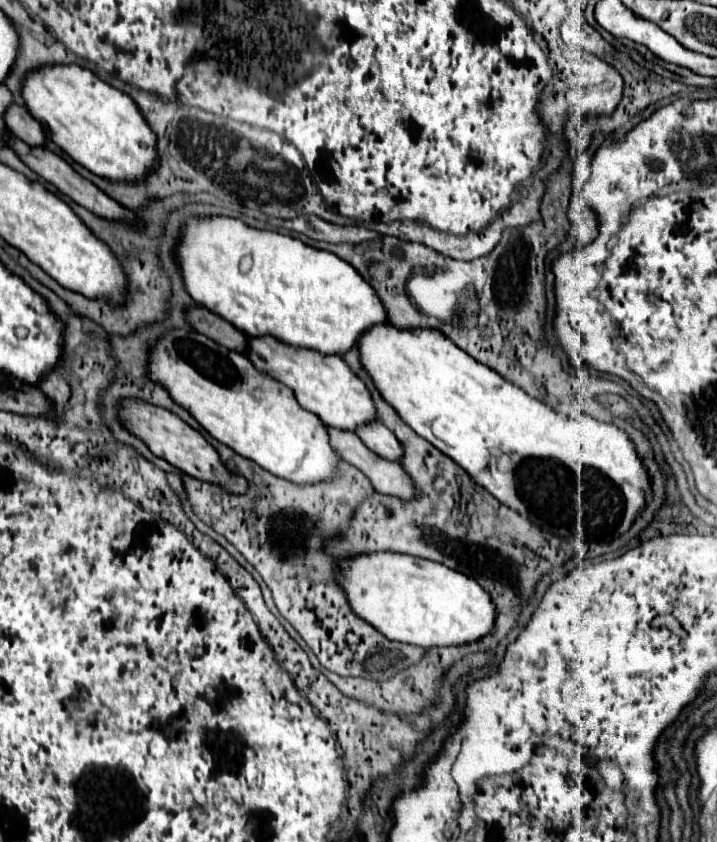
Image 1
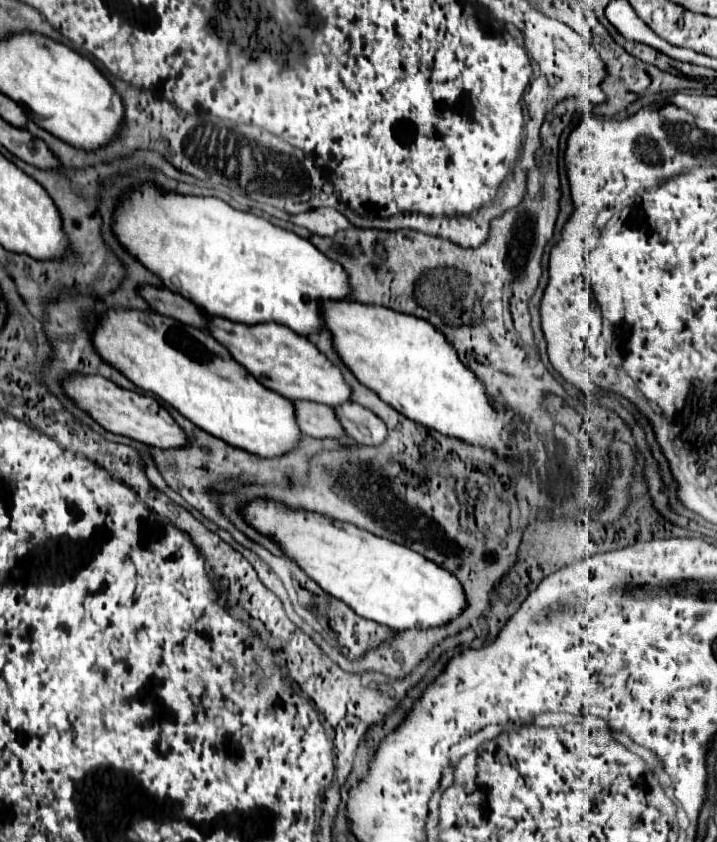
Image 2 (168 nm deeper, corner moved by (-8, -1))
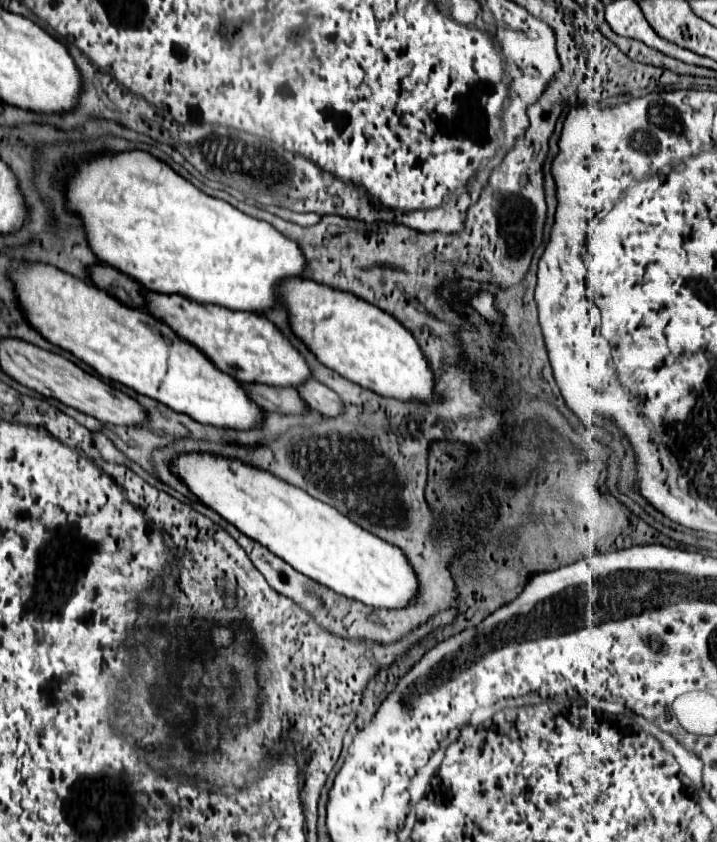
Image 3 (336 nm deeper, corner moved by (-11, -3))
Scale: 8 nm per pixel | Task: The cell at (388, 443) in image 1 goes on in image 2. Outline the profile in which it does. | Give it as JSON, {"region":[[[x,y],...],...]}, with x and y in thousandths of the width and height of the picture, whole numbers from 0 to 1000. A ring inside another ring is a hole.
{"region":[[[494,476],[466,483],[480,512],[502,529],[530,529],[538,521],[538,505],[519,488],[502,483]]]}

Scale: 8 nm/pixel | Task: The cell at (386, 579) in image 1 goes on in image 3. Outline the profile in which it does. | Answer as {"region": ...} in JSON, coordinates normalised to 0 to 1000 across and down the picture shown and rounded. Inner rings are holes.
{"region":[[[252,540],[238,557],[289,602],[325,621],[336,633],[462,702],[512,721],[543,726],[582,716],[587,690],[556,650],[523,638],[417,578],[400,576],[378,567],[378,562],[350,557],[336,548],[297,540]]]}

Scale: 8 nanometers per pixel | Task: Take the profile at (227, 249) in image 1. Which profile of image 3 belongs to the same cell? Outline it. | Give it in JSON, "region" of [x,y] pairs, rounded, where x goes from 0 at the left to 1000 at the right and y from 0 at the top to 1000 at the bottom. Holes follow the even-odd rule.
{"region":[[[202,179],[144,184],[113,194],[96,213],[93,243],[116,258],[130,300],[144,312],[199,334],[202,343],[216,348],[250,348],[275,360],[367,372],[392,365],[389,338],[397,331],[423,329],[428,317],[423,298],[409,284],[397,281],[372,262],[347,258],[317,239],[286,232]],[[261,255],[269,255],[269,262],[261,262]]]}

